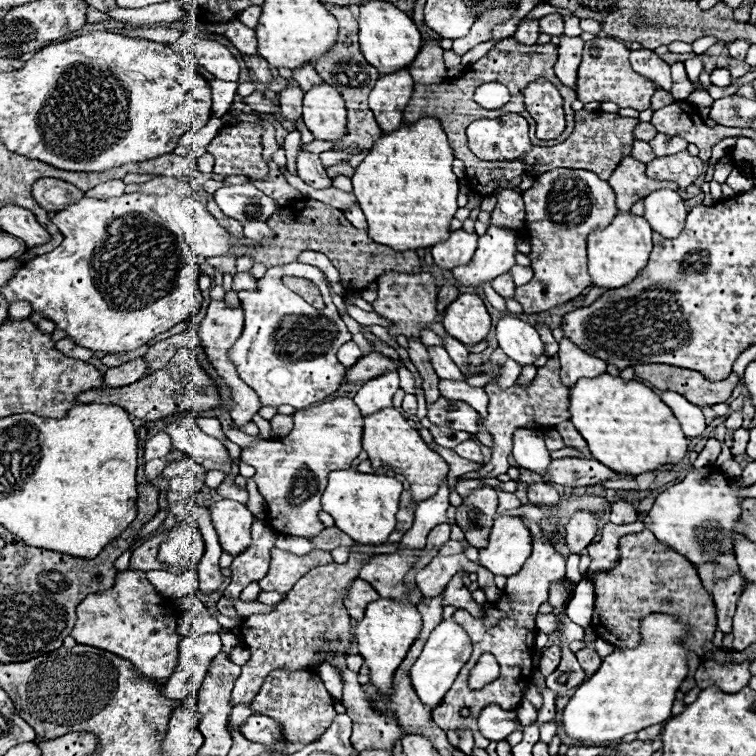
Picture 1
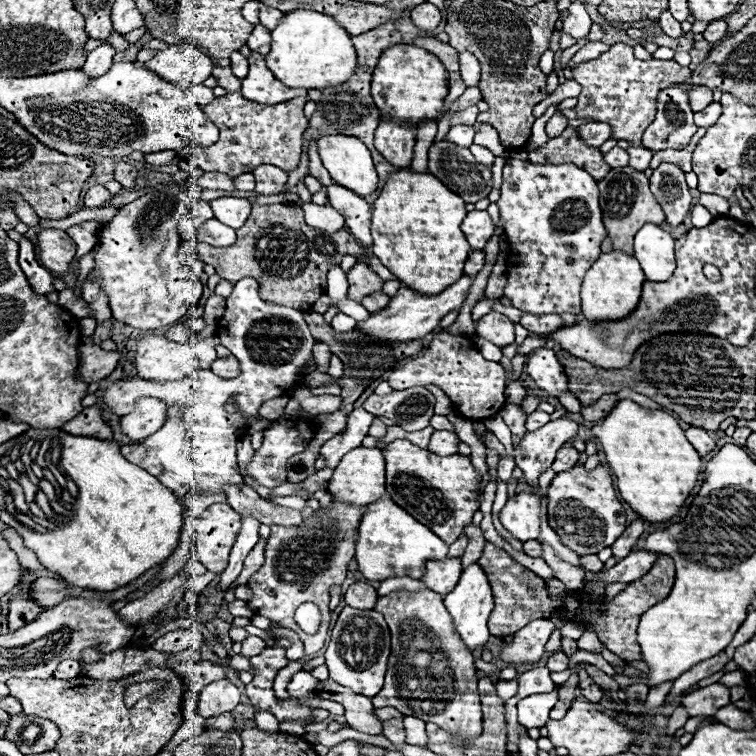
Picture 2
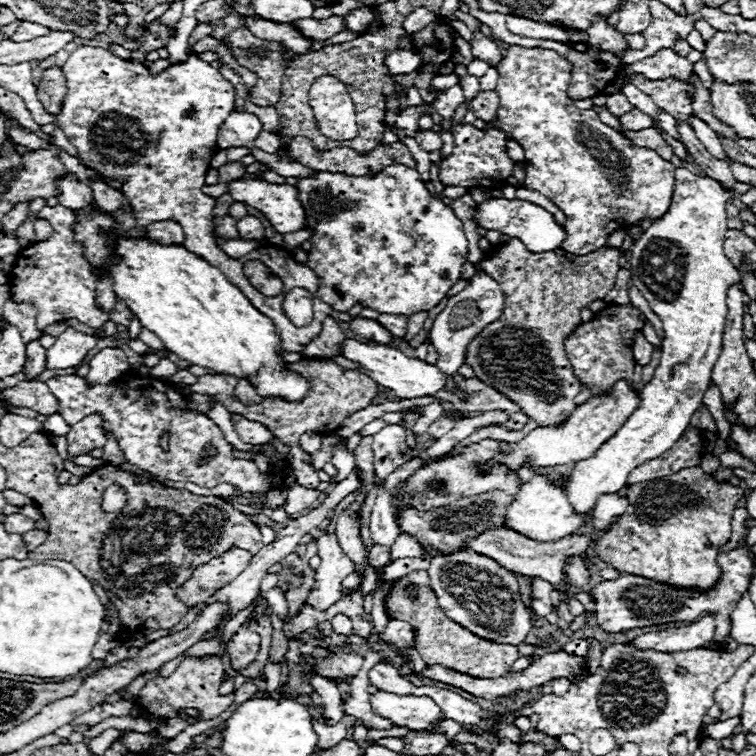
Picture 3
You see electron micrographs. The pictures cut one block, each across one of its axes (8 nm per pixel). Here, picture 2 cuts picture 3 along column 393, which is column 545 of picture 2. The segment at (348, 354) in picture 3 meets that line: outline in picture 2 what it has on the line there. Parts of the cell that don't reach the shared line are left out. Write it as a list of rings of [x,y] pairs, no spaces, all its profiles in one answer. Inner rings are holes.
[[[536,348],[528,354],[526,372],[536,382],[536,386],[550,396],[558,396],[568,390],[568,378],[564,366],[556,360],[556,354],[548,348]]]

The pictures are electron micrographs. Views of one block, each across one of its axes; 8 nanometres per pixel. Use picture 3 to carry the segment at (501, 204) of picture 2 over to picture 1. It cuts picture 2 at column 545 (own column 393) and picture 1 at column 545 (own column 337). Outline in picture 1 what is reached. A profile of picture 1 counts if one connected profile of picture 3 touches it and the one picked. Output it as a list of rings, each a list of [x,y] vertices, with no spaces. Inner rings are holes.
[[[550,170],[536,178],[532,188],[524,194],[526,218],[530,232],[530,260],[534,278],[524,286],[516,286],[514,300],[518,300],[526,314],[538,314],[564,304],[582,294],[592,284],[586,268],[586,238],[592,228],[604,228],[618,208],[614,192],[606,180],[600,180],[590,170]]]

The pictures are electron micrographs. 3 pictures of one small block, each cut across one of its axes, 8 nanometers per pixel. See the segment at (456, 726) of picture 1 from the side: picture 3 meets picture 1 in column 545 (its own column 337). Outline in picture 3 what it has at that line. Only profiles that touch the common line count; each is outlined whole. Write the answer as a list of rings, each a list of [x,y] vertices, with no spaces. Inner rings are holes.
[[[322,534],[316,538],[320,566],[316,568],[316,588],[310,592],[306,604],[314,610],[326,610],[352,590],[342,590],[342,580],[354,572],[354,562],[342,552],[336,534]]]

